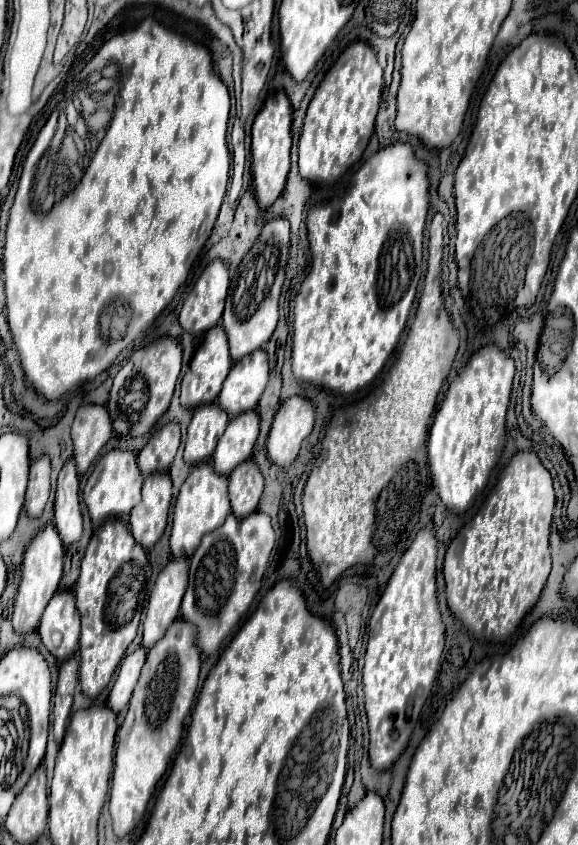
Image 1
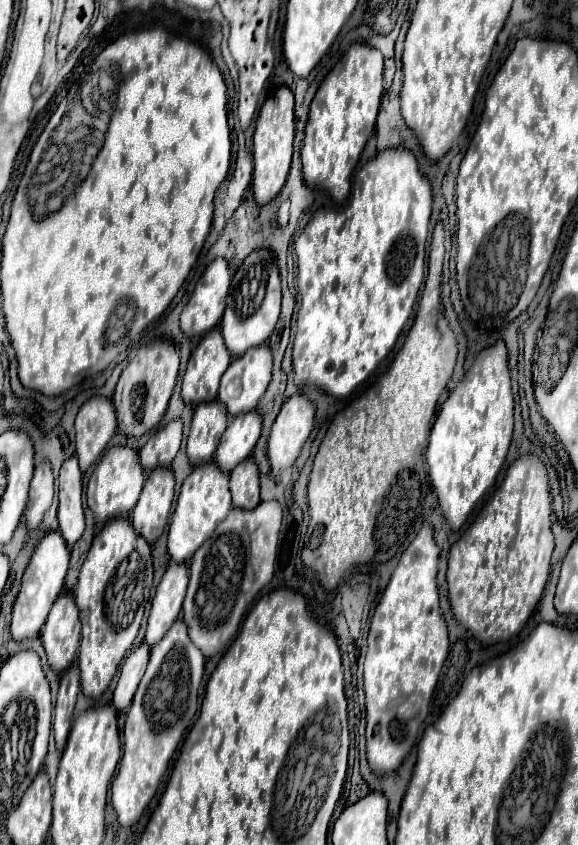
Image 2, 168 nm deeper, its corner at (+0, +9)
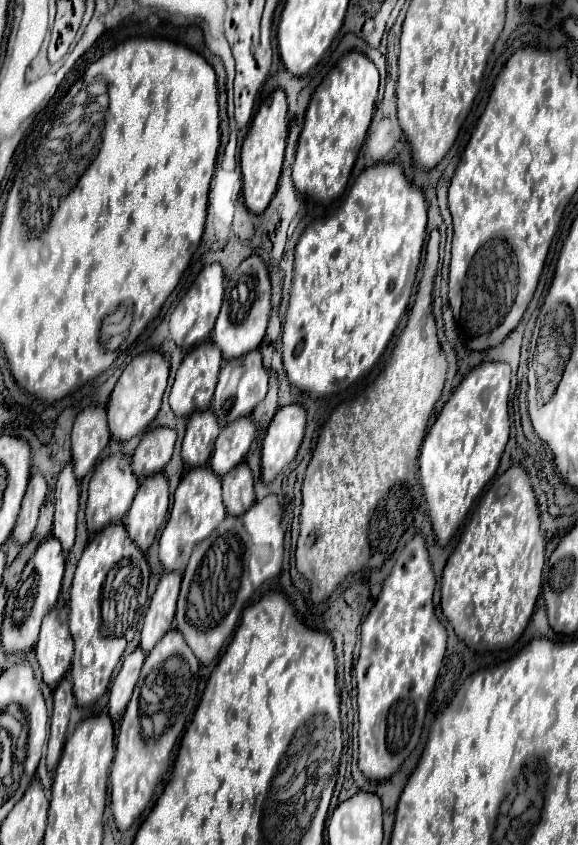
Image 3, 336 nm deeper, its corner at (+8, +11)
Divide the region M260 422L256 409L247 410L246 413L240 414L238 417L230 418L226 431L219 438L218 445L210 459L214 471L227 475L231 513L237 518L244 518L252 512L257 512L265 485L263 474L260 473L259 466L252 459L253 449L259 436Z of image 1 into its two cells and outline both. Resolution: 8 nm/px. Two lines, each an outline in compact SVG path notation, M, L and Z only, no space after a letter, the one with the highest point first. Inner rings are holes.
M256 409L247 410L246 413L229 419L226 431L219 438L210 459L214 471L230 475L232 469L252 457L259 436L260 422Z
M250 457L227 475L231 513L237 518L257 512L265 485L263 474L260 472L259 466Z

